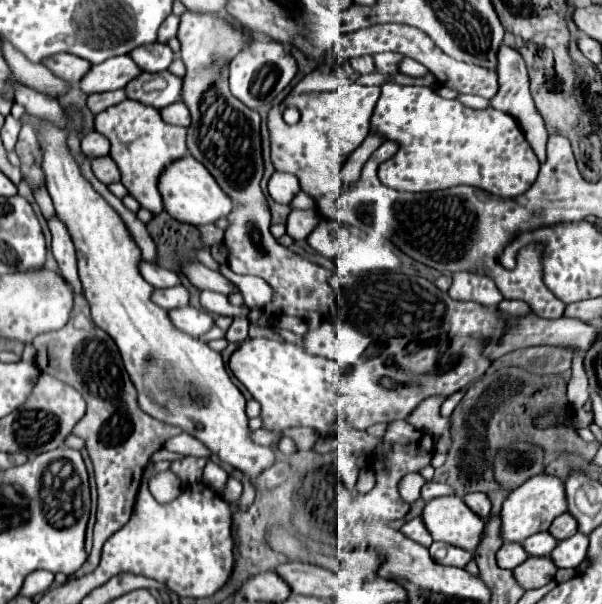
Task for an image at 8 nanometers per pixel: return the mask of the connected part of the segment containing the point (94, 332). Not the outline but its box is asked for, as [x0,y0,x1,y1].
[34,294,182,576]

